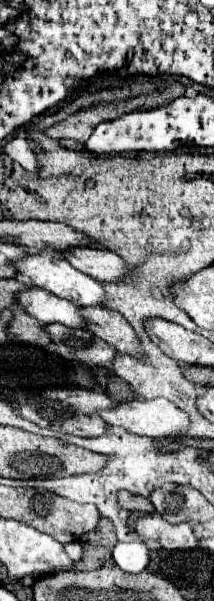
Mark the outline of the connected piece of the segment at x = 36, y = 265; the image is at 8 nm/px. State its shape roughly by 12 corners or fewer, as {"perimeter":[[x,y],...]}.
{"perimeter":[[49,252],[17,264],[35,286],[77,306],[105,306],[105,284]]}

